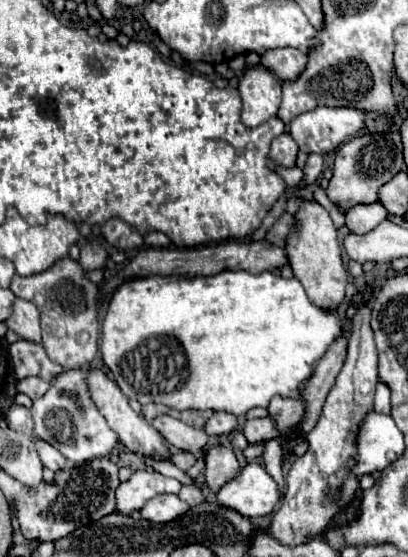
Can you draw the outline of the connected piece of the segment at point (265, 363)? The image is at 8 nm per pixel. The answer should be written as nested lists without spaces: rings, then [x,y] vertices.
[[[221,271],[211,277],[187,277],[187,275],[149,275],[149,277],[133,277],[123,281],[111,295],[103,325],[101,325],[101,355],[103,363],[109,367],[113,373],[119,389],[127,399],[135,399],[141,405],[149,403],[163,403],[167,407],[173,407],[177,411],[187,411],[187,409],[211,409],[211,411],[229,411],[235,415],[245,415],[253,407],[267,407],[269,401],[275,395],[283,397],[301,397],[297,391],[297,385],[301,381],[307,381],[313,373],[313,365],[325,355],[325,349],[329,343],[341,335],[345,325],[345,317],[341,313],[329,313],[317,309],[305,295],[303,285],[297,279],[283,279],[277,273],[261,273],[261,275],[251,275],[249,271]]]

